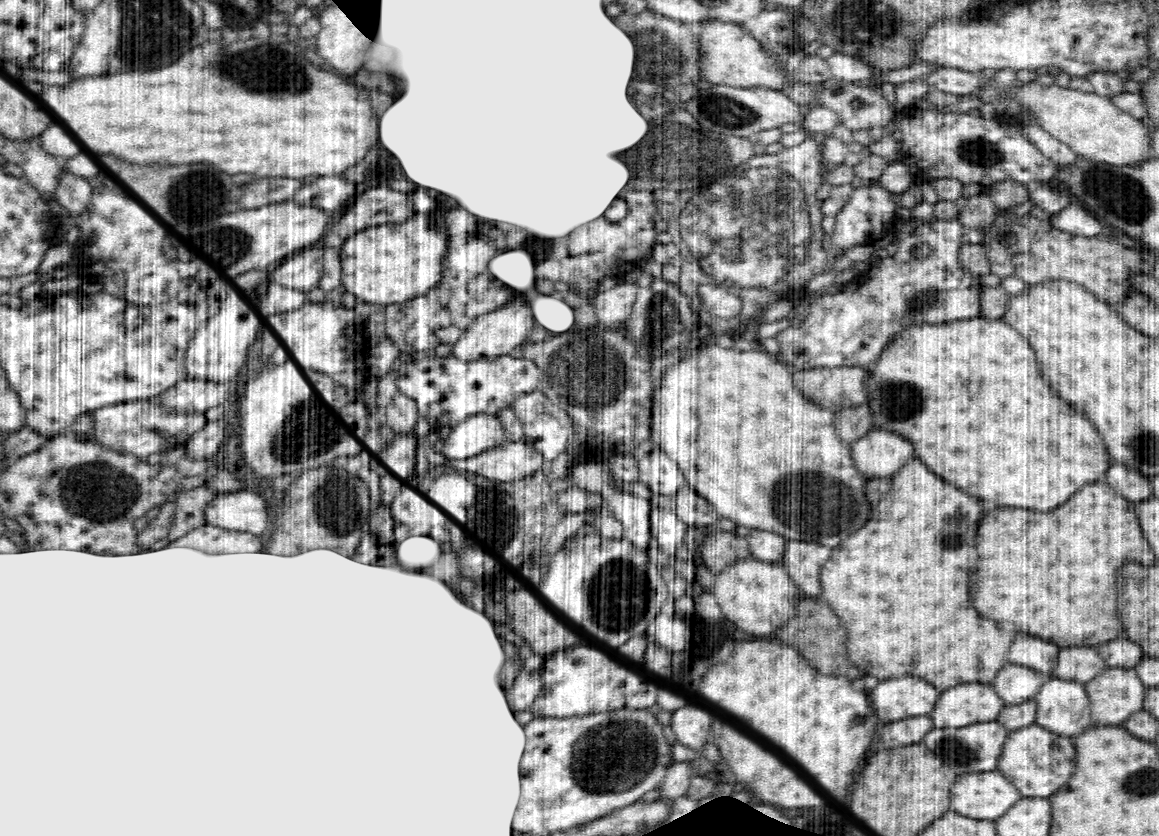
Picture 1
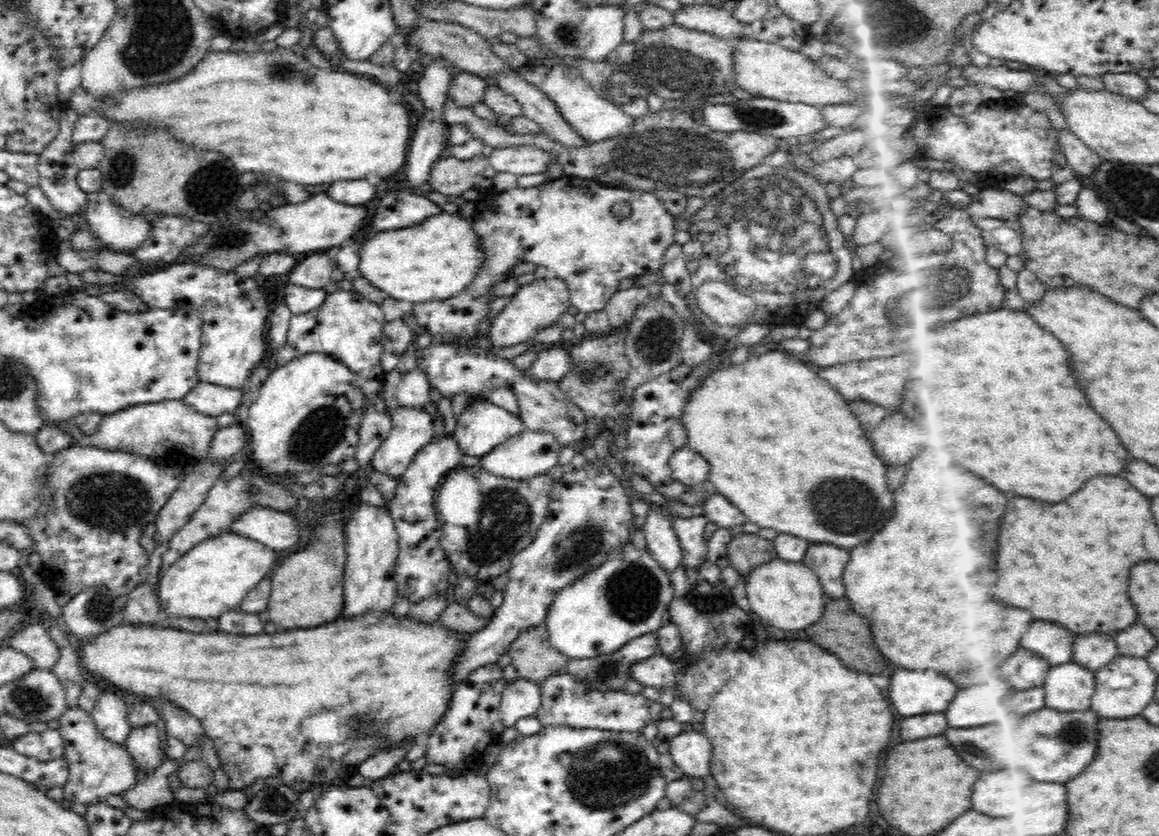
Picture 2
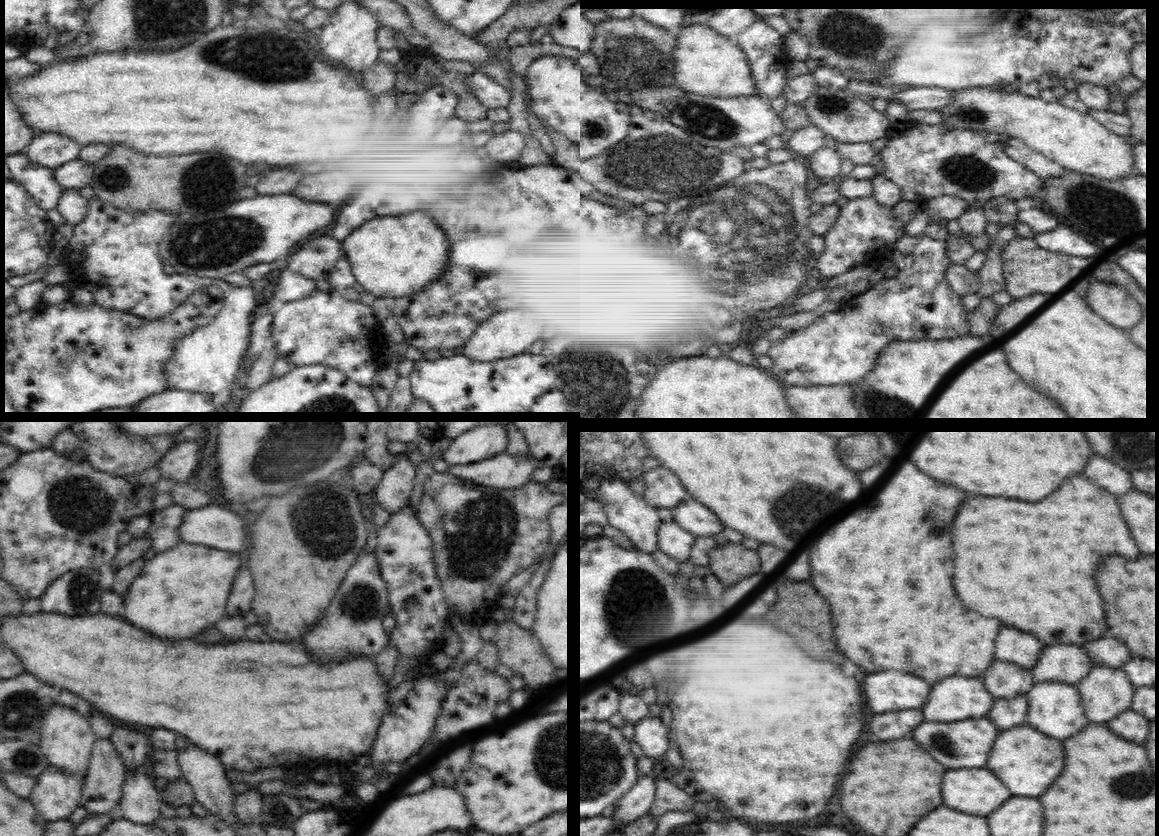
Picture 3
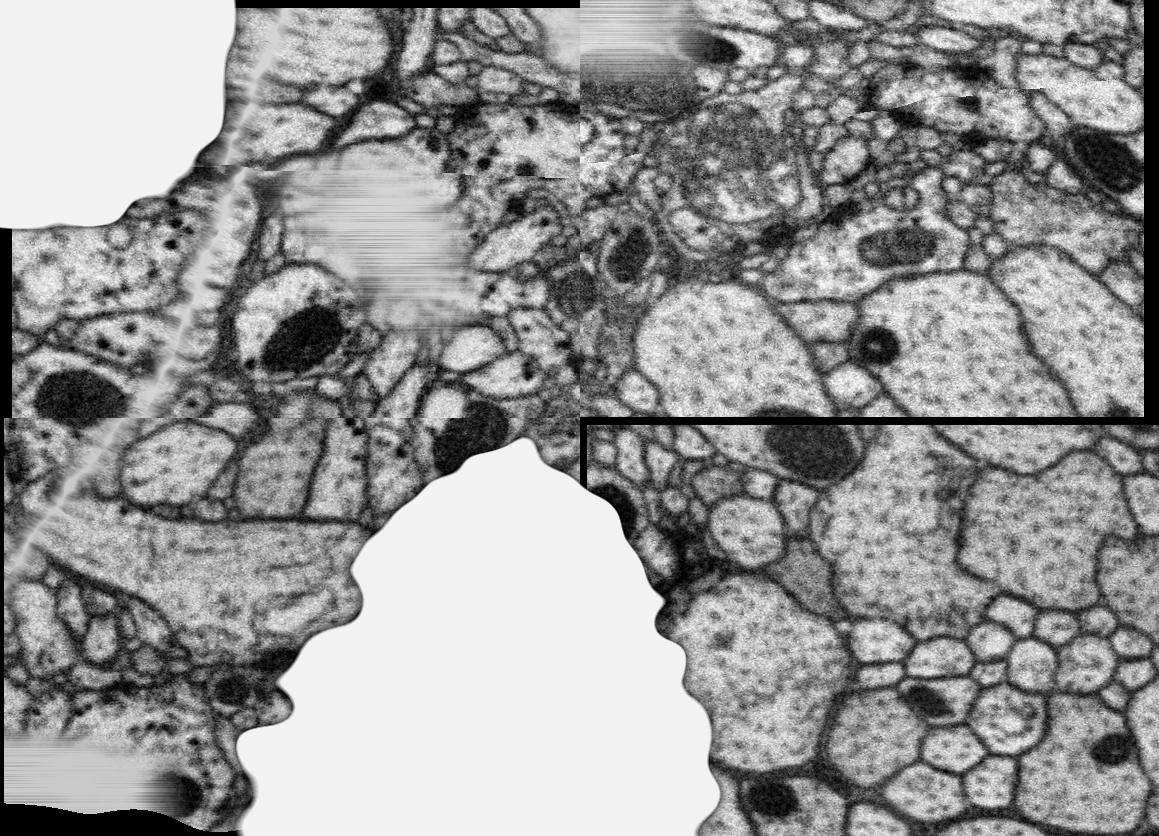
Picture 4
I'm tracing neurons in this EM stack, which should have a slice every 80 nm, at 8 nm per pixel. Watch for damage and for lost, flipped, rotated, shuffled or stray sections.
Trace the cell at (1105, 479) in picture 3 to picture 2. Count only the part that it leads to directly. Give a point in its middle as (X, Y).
(1147, 479)

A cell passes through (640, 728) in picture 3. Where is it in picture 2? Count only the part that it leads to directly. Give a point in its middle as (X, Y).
(691, 751)

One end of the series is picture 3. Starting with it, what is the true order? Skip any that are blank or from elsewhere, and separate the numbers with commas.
3, 1, 4, 2

